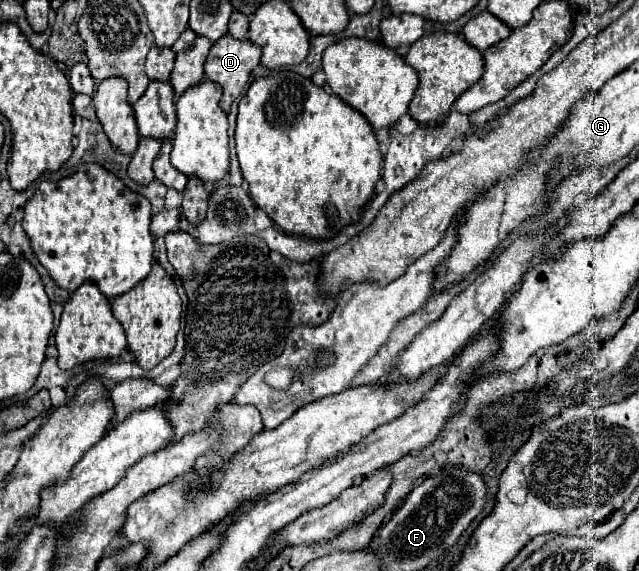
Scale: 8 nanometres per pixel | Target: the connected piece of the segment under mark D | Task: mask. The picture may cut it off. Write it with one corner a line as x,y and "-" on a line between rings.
232,36
220,38
212,44
206,58
206,78
222,86
220,108
230,110
230,104
242,94
252,70
260,64
260,48
248,40
234,40

